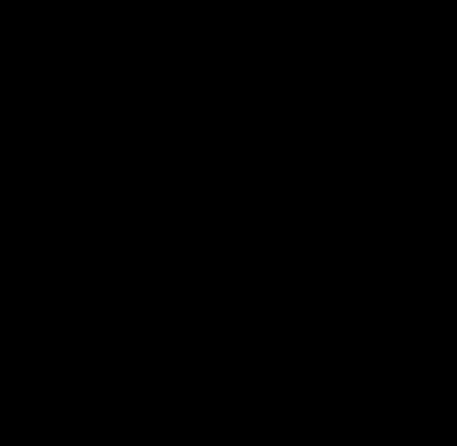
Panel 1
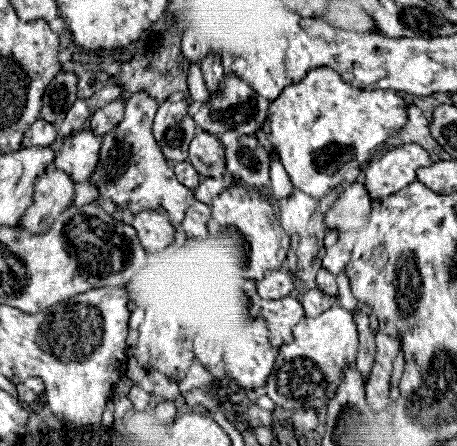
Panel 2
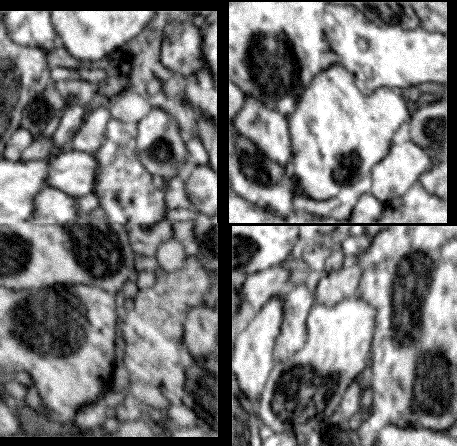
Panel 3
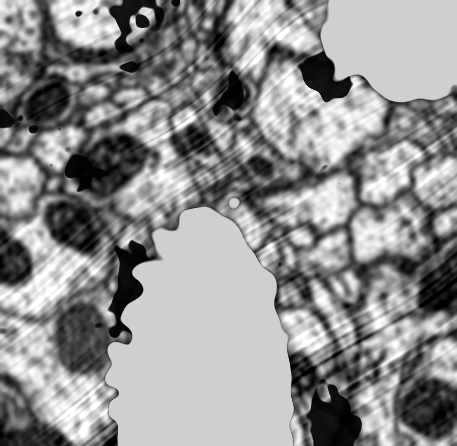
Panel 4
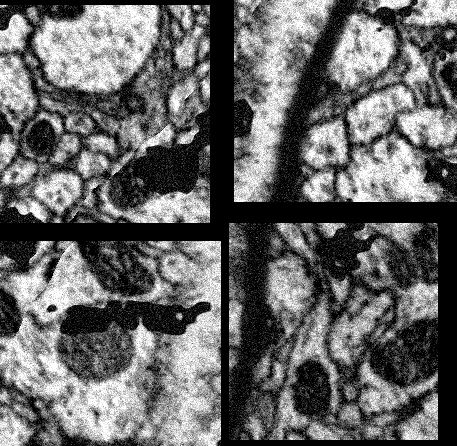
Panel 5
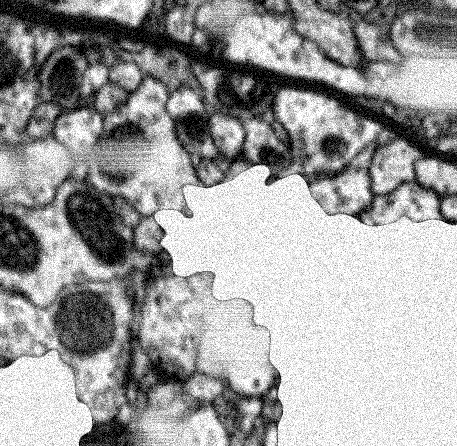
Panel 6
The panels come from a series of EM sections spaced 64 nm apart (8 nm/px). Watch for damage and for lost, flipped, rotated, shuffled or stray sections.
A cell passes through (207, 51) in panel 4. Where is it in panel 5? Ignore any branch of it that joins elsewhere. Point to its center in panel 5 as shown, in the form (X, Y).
(251, 37)

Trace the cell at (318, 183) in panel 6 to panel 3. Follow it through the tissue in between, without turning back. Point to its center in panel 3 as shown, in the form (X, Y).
(366, 212)

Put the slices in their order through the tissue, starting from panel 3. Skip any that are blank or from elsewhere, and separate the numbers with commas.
3, 2, 5, 6, 4

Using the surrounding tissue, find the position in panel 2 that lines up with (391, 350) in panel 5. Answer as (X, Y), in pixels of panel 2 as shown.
(420, 399)

